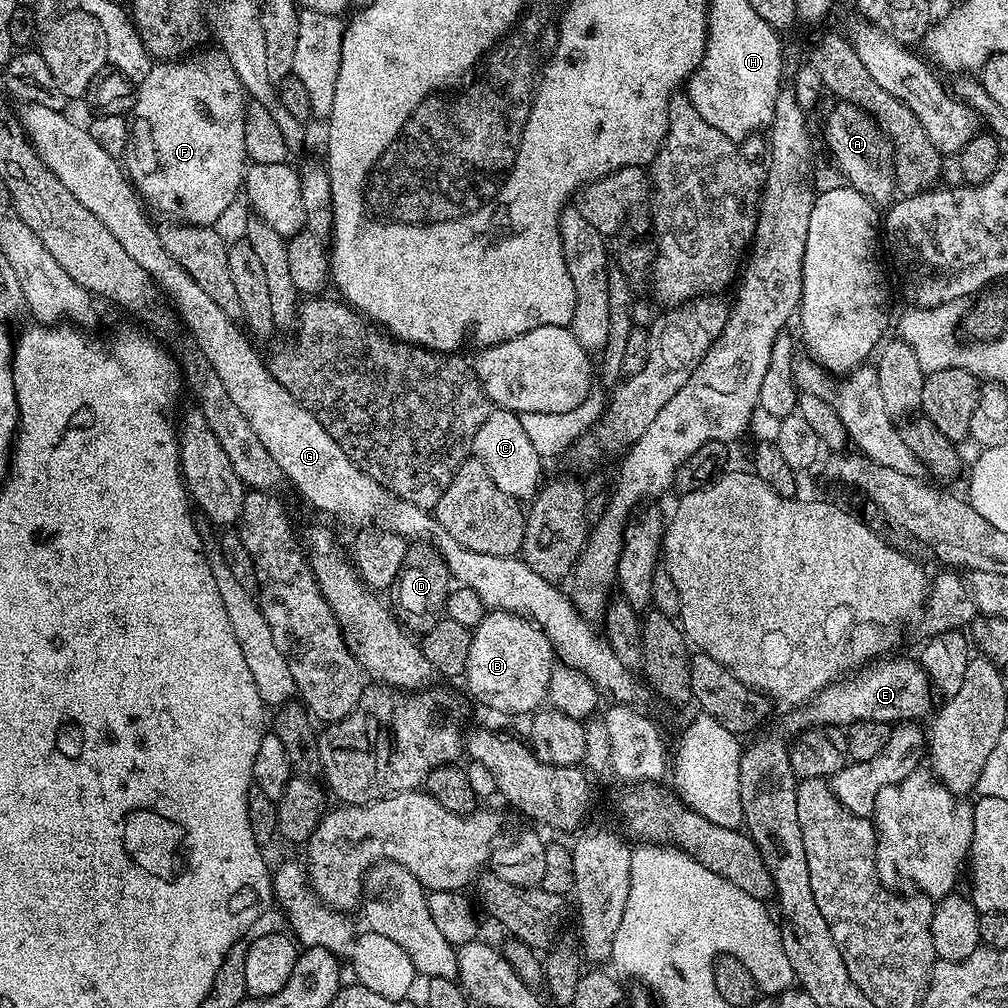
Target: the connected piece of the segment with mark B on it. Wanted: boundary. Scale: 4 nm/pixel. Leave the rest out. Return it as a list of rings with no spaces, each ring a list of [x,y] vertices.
[[[499,610],[485,611],[482,622],[471,631],[466,679],[473,698],[508,716],[535,713],[547,701],[554,667],[554,649],[545,632],[527,616]]]

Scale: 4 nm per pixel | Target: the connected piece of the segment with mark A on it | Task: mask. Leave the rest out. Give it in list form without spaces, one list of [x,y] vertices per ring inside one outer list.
[[[840,102],[835,106],[837,108],[829,114],[828,121],[824,124],[824,144],[828,147],[828,152],[832,155],[837,170],[848,179],[845,180],[847,187],[858,190],[873,202],[888,199],[888,201],[891,201],[893,199],[892,188],[894,192],[894,169],[892,166],[892,154],[889,145],[886,143],[884,131],[858,105]]]

